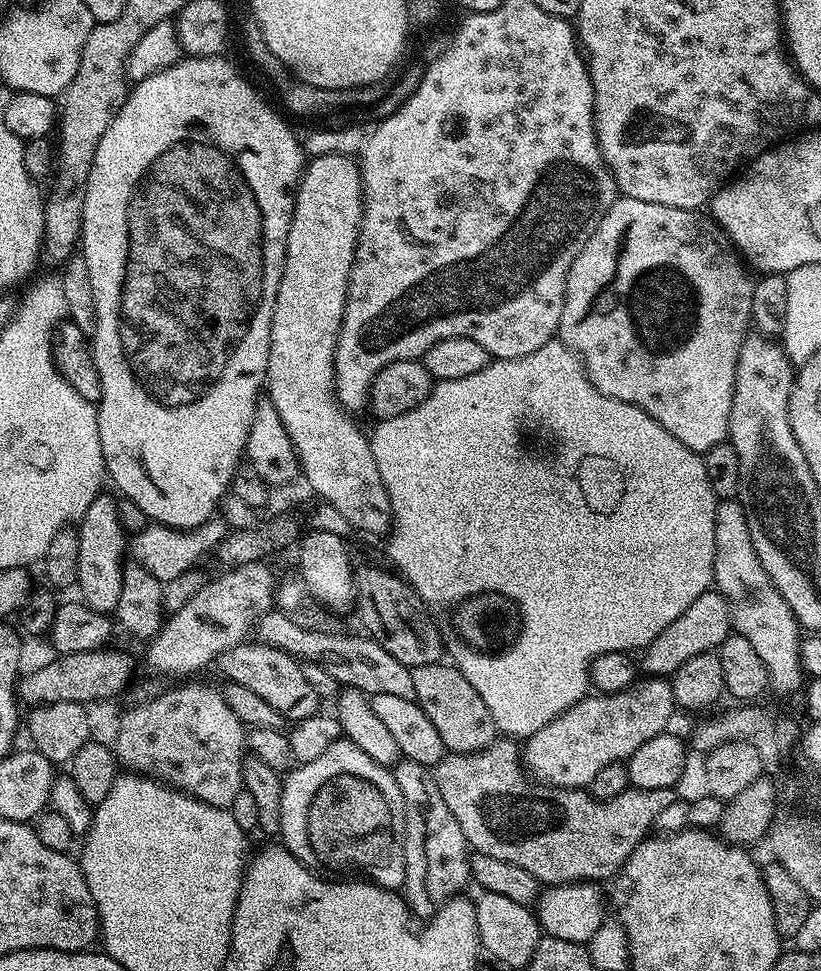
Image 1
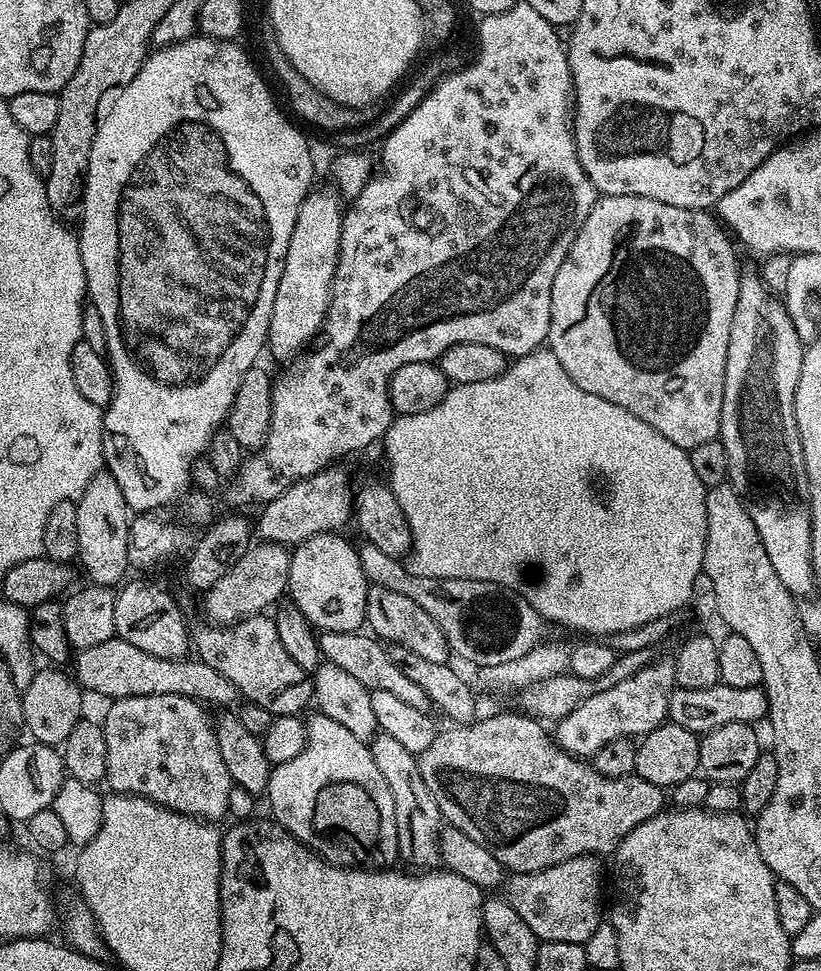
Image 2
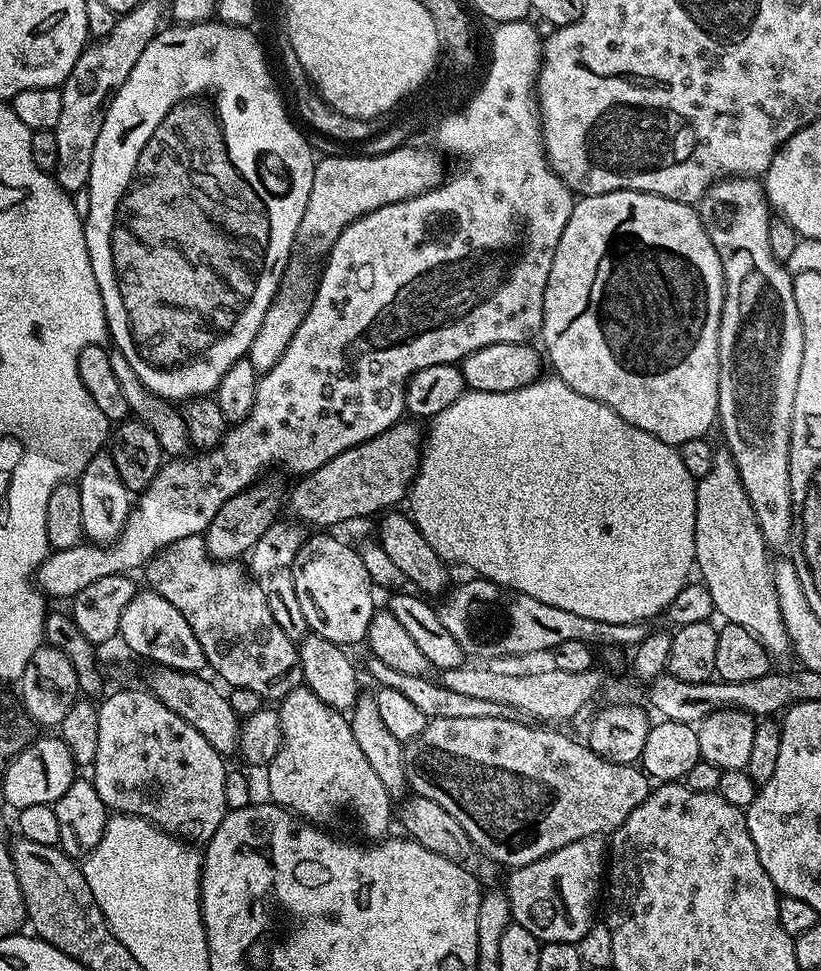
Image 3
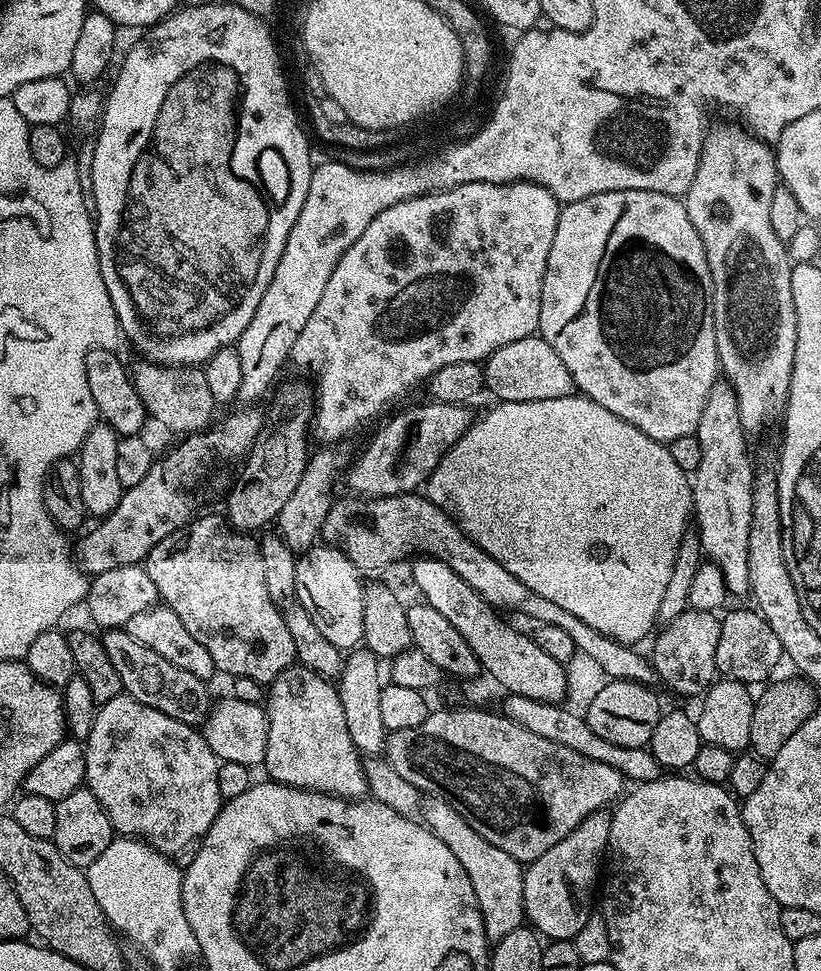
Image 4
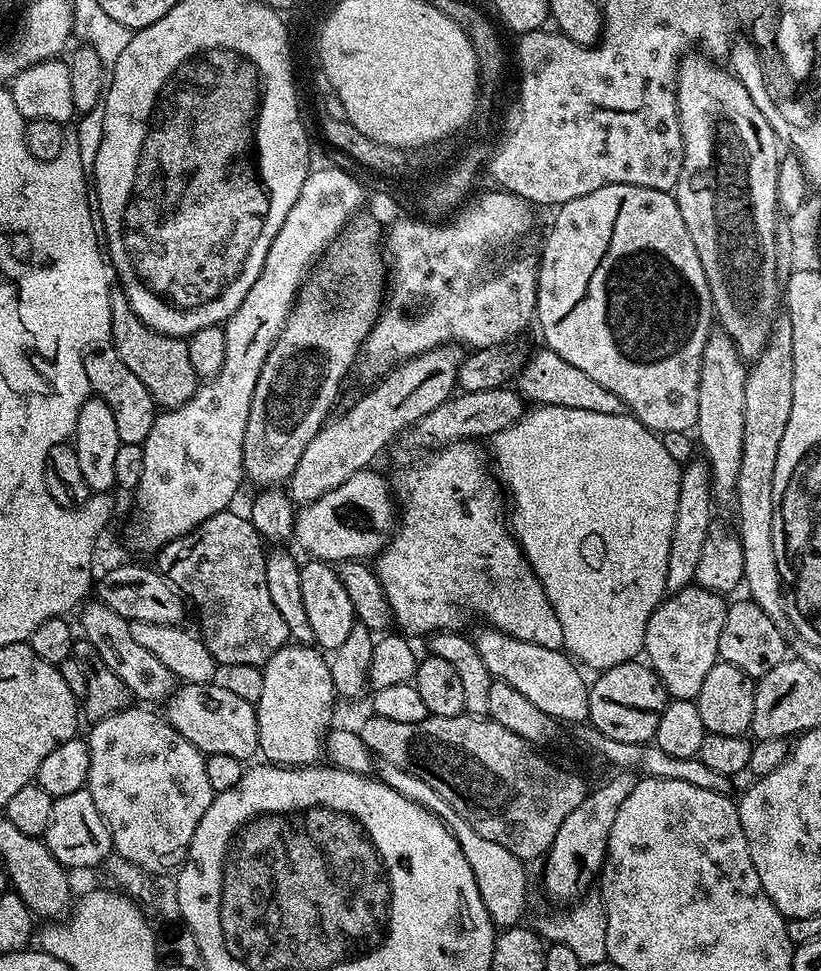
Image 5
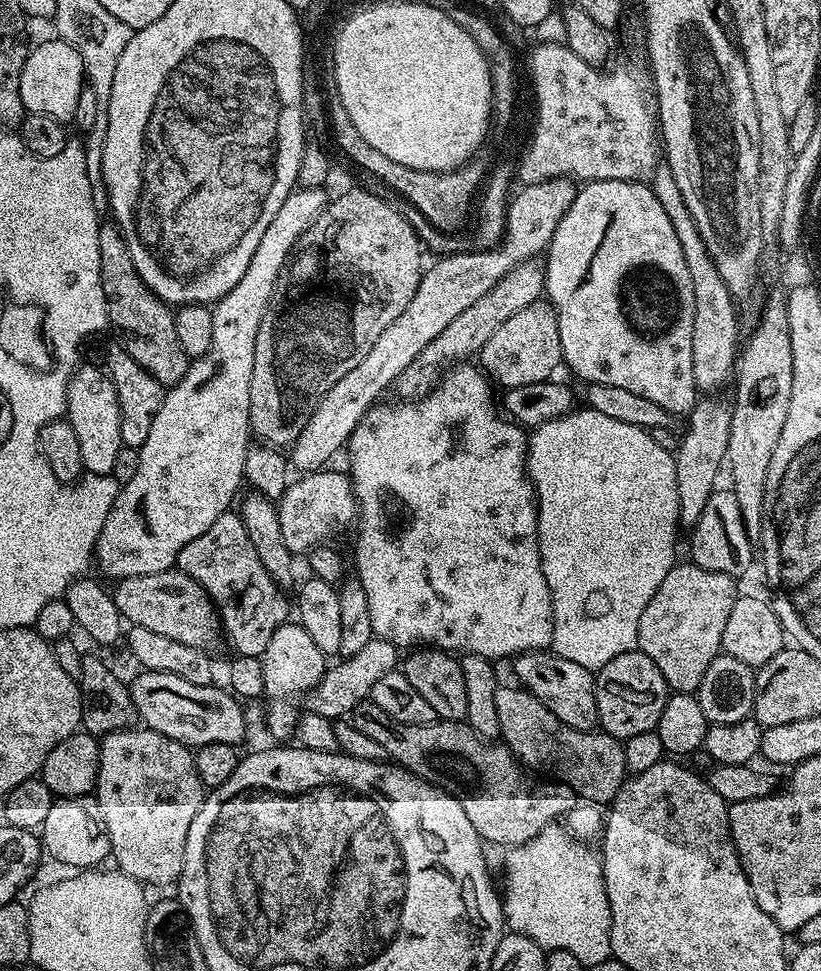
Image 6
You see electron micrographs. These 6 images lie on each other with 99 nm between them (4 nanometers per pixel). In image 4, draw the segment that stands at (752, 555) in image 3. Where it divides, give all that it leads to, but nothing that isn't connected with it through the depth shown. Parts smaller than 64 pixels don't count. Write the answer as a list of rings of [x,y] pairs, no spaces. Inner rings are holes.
[[[718,382],[710,390],[695,435],[698,446],[702,446],[702,466],[690,476],[694,531],[700,537],[701,553],[722,570],[729,593],[733,597],[740,596],[751,589],[748,551],[757,469],[752,468],[749,437],[738,416],[738,398],[728,383]]]

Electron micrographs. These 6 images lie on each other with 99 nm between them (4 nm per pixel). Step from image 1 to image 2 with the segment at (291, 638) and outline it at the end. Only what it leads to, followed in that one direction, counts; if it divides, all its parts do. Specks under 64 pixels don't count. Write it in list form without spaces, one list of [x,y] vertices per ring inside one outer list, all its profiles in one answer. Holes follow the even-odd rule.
[[[363,631],[320,632],[319,637],[321,657],[327,663],[348,671],[357,682],[362,682],[362,686],[366,686],[369,692],[387,690],[389,694],[396,695],[409,706],[414,706],[423,712],[433,711],[432,702],[426,696],[426,690],[422,690],[411,678],[406,678],[406,674],[402,674],[398,666],[394,666],[394,658],[390,658],[388,648],[377,637],[365,634]]]

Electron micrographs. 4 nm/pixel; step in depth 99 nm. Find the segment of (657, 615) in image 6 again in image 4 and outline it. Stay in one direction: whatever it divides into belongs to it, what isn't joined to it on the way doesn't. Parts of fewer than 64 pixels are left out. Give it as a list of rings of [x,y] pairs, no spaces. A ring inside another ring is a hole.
[[[694,610],[678,614],[674,622],[663,625],[655,633],[650,659],[659,681],[673,688],[680,696],[703,697],[717,679],[716,655],[721,617],[715,612]],[[660,632],[660,633],[659,633]]]

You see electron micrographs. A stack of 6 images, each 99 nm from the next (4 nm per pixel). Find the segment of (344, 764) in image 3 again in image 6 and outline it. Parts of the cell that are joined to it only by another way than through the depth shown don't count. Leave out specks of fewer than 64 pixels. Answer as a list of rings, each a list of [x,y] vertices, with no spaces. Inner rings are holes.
[[[289,622],[274,630],[260,661],[262,674],[266,678],[264,696],[272,699],[272,705],[268,708],[268,732],[276,739],[273,741],[291,741],[296,730],[296,722],[302,715],[301,709],[297,707],[298,701],[324,677],[325,654],[318,650],[318,645],[312,641],[310,634],[306,634],[299,622]]]

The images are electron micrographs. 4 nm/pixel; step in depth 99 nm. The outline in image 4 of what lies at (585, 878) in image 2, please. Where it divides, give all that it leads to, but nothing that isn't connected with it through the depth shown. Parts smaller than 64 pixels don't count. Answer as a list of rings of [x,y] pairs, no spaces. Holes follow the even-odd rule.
[[[607,811],[588,815],[558,845],[525,867],[525,919],[539,935],[551,940],[572,940],[581,932],[592,915],[592,896],[602,876],[611,825],[612,818]]]

